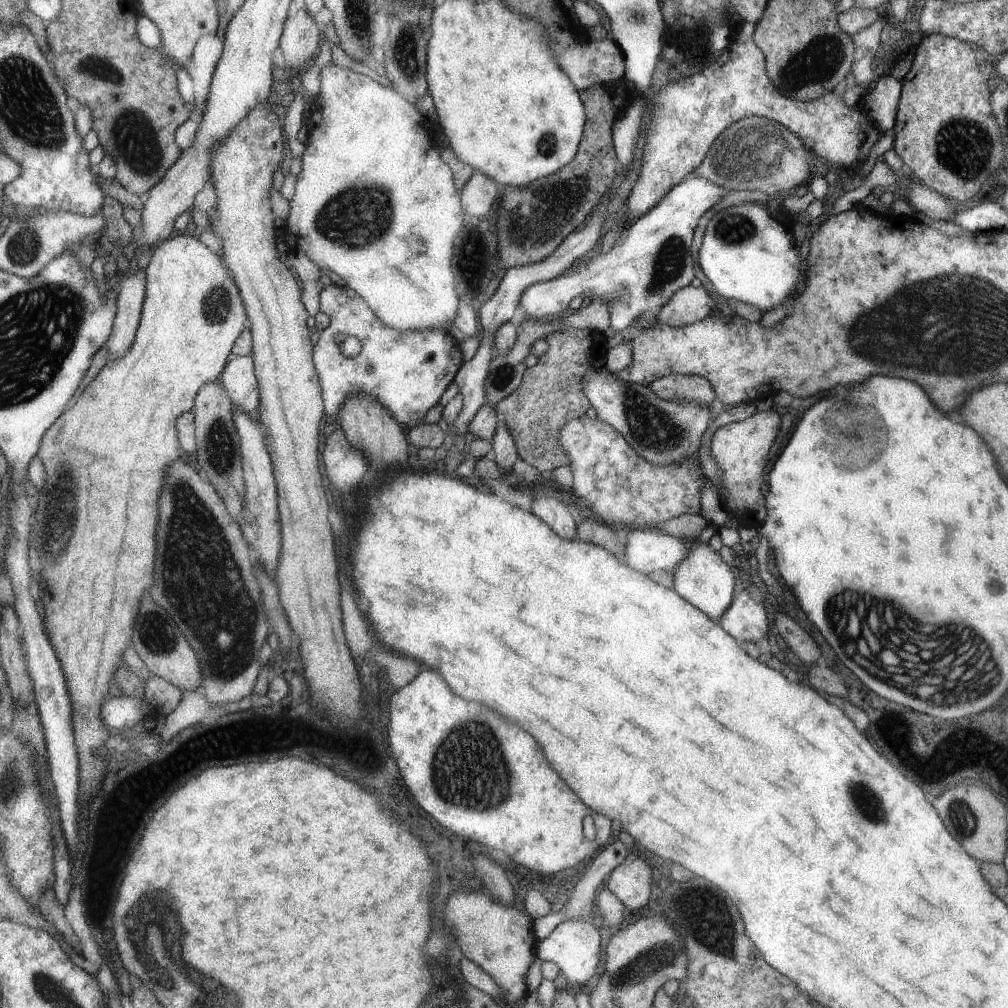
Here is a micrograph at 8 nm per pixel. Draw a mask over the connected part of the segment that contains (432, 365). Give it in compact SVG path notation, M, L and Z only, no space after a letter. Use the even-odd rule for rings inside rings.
M331 284L323 288L320 294L320 311L330 317L330 326L320 332L320 340L315 347L316 371L320 372L320 380L324 388L324 414L338 418L343 411L344 404L350 396L366 394L372 396L392 414L399 424L410 428L423 423L426 412L438 404L440 396L448 388L448 384L457 376L462 365L462 352L460 344L456 342L457 336L451 332L442 330L412 330L404 332L396 328L390 328L383 324L371 306L364 301L362 296L353 289ZM339 334L356 336L362 343L362 350L354 358L346 358L339 350L336 338Z

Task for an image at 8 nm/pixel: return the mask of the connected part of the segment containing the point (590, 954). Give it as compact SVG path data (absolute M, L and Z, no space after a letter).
M582 918L556 924L554 930L550 932L550 936L540 940L540 943L536 946L537 957L542 961L554 962L573 990L586 988L586 982L596 974L600 958L602 958L600 932L592 926L590 920L583 920Z

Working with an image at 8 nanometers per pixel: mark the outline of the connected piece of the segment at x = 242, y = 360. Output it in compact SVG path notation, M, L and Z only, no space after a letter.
M252 355L238 356L224 368L220 376L223 388L227 390L231 402L238 404L252 420L258 420L258 409L262 403L262 394L259 390L258 374L255 360Z

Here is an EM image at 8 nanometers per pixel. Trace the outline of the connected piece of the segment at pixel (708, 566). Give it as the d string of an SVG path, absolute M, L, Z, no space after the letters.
M709 543L692 546L692 552L688 552L688 558L676 568L673 578L675 592L711 619L720 620L727 614L727 610L733 603L732 596L734 596L734 586L736 586L734 572L722 560L719 552L714 552L710 548Z

